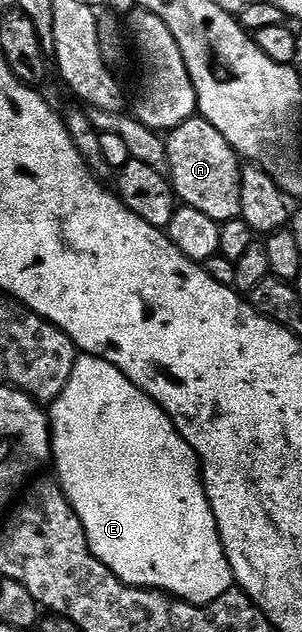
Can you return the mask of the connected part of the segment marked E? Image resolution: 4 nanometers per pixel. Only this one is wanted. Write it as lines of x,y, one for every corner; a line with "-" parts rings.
93,356
79,357
78,363
72,368
72,376
60,392
48,410
50,420
50,449
52,451
52,466
58,469
57,481
62,484
62,491
66,493
66,499
72,504
76,516
84,524
86,539
90,545
90,551
120,579
125,586
142,586
145,590
160,590
171,598
180,598
183,602
191,602
193,606
207,606
212,600
224,596
235,585
234,573
228,564
228,556
222,547
218,525
214,519
214,513
210,507
210,501
206,499
206,489
202,483
202,471
198,464
198,457
194,449
187,444
184,436
180,436
178,429
172,424
172,420
120,368
105,362
103,358

